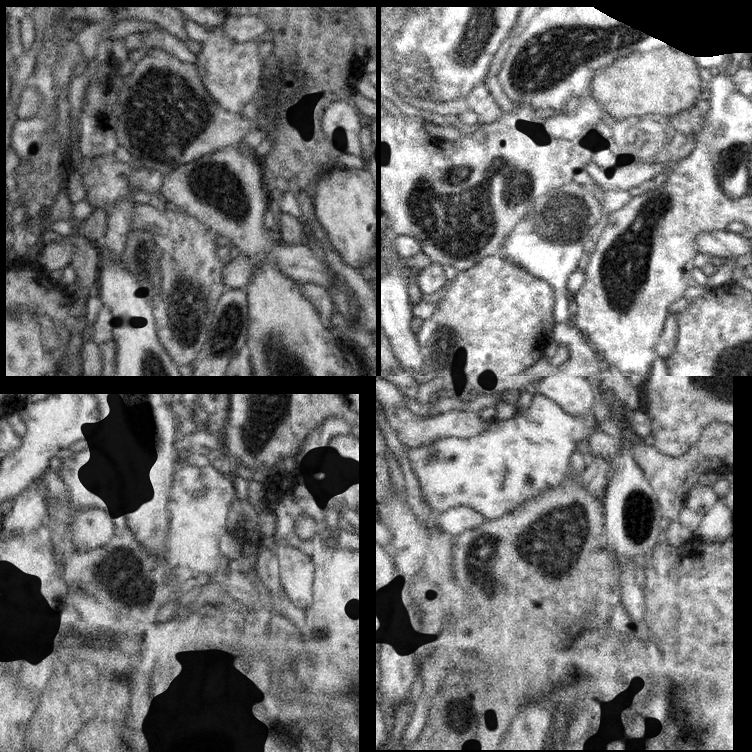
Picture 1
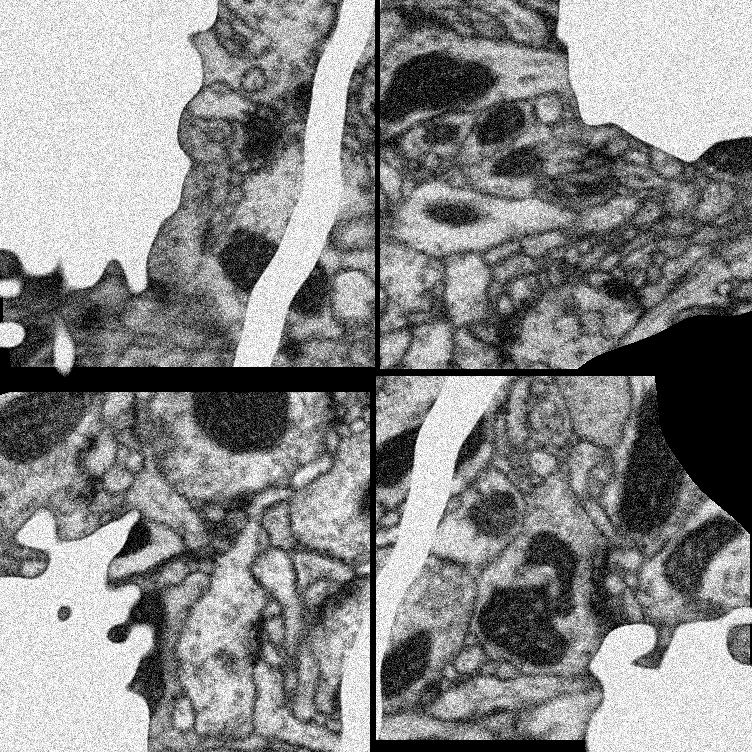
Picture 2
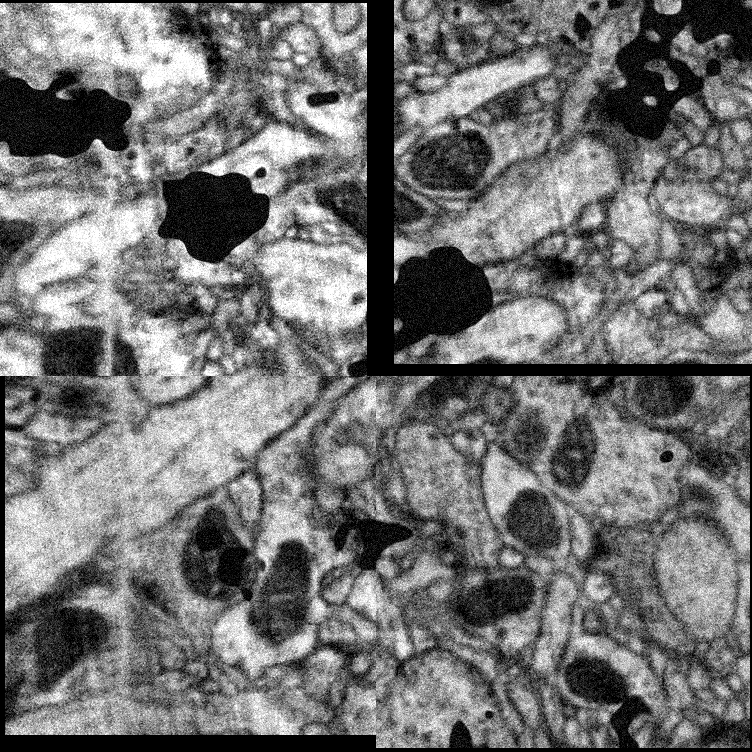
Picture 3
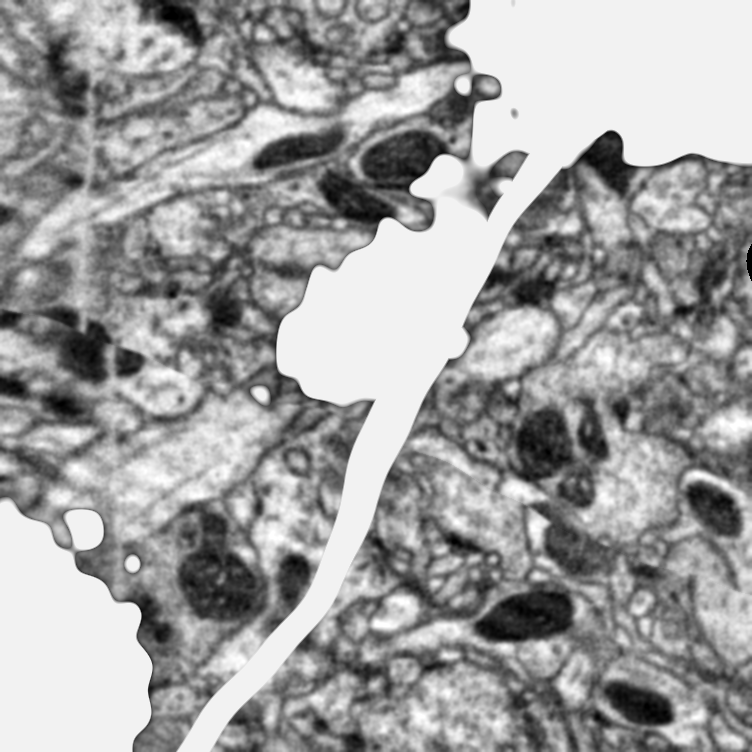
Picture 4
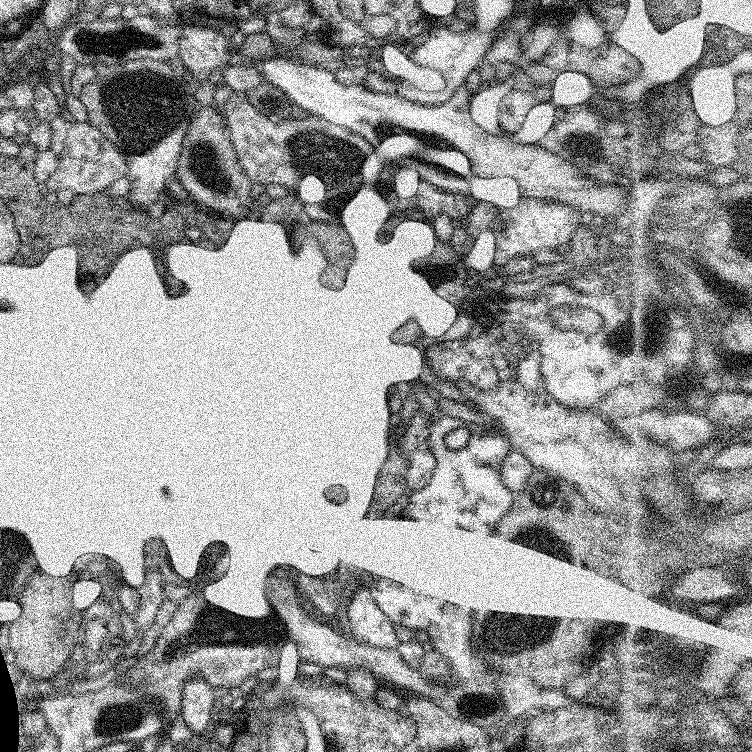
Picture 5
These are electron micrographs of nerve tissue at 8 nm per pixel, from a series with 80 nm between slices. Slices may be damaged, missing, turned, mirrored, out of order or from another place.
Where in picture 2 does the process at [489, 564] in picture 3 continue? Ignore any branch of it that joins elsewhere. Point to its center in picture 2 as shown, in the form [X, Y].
[410, 619]

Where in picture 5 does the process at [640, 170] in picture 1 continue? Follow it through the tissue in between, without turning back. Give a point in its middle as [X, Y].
[149, 586]

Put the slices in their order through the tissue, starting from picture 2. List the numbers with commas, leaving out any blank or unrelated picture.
2, 1, 5, 4, 3

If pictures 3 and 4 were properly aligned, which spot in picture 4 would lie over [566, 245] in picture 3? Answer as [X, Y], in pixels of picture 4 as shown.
[543, 258]

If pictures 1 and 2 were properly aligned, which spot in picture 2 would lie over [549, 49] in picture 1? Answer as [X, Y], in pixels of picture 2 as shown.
[659, 481]

